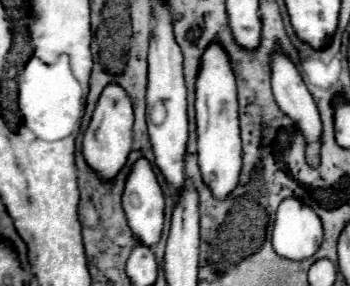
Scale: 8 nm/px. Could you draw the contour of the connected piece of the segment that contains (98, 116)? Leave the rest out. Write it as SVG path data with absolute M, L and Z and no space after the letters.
M108 84L98 100L90 126L86 128L82 138L84 160L98 174L98 178L114 178L114 174L118 174L118 170L124 168L128 154L132 150L132 124L134 124L134 114L128 94L124 92L122 86Z

